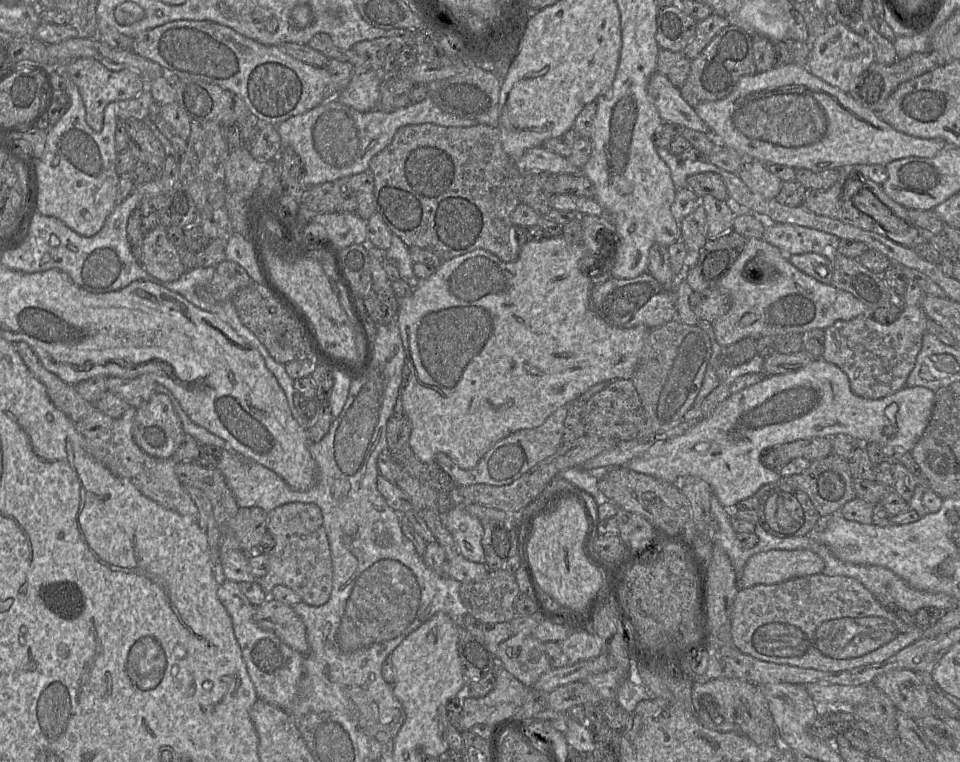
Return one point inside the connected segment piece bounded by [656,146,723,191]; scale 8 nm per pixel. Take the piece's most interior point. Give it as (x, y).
(680, 170)

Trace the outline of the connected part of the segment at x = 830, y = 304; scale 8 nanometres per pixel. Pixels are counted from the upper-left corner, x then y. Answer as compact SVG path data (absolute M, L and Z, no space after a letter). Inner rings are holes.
M762 238L746 240L742 252L720 280L718 289L730 297L728 312L712 323L716 341L722 347L746 337L757 339L764 336L801 335L812 329L825 330L836 321L848 321L870 314L867 307L852 294L820 283L801 272L789 262L786 254ZM753 271L757 275L754 280L750 277Z

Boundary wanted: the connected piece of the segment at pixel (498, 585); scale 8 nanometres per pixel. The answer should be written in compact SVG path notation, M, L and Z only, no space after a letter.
M505 570L489 571L483 580L462 583L459 590L467 614L482 624L510 622L519 594L514 574Z

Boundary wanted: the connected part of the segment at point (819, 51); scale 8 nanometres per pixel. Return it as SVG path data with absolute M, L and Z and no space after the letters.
M830 22L826 31L811 43L806 68L814 76L826 83L849 92L857 84L858 78L875 62L872 44L847 25Z

